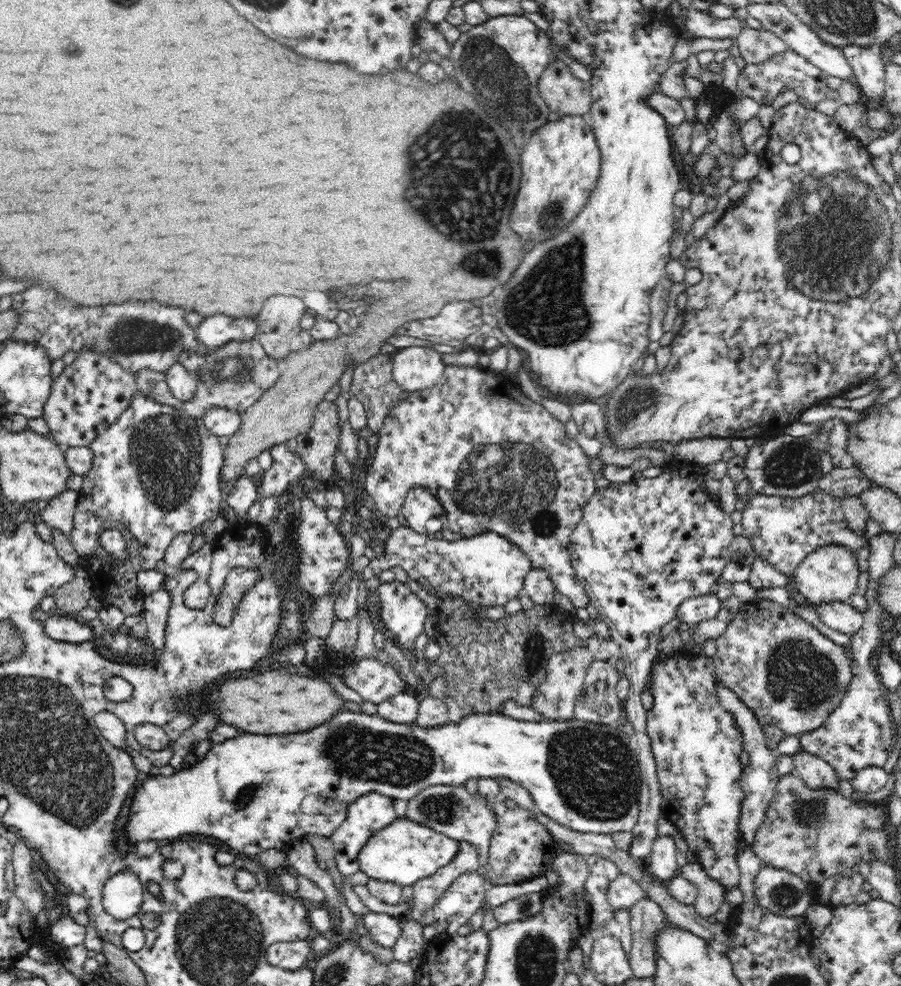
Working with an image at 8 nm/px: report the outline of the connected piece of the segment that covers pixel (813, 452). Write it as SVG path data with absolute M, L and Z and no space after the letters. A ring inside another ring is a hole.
M778 435L756 444L750 449L746 460L746 477L750 479L754 493L768 496L796 498L819 488L819 480L824 474L819 451L808 438Z

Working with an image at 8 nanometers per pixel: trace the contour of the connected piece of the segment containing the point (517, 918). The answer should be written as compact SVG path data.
M532 892L532 894L524 894L520 898L510 900L494 908L492 912L500 925L515 924L515 922L522 922L522 920L540 915L546 899L544 893Z

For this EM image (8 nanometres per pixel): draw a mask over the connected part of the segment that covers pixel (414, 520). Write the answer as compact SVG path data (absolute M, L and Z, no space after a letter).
M412 488L408 492L400 514L397 517L402 526L430 538L447 539L448 518L435 496L423 488Z

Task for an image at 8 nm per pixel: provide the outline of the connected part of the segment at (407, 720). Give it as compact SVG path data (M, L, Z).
M409 691L396 694L377 704L377 714L388 722L396 724L415 724L418 714L419 698Z

